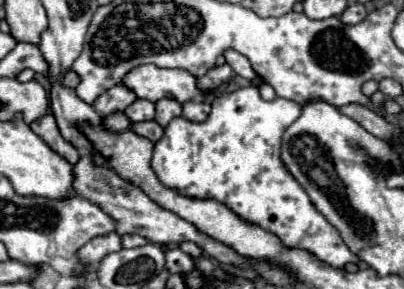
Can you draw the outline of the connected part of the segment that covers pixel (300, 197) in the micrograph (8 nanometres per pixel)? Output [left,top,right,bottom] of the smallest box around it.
[152,85,360,267]

